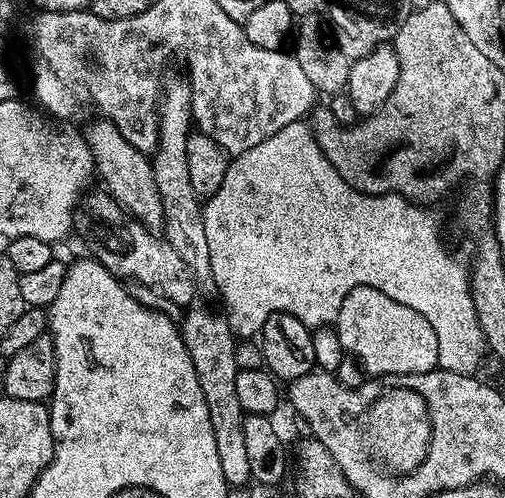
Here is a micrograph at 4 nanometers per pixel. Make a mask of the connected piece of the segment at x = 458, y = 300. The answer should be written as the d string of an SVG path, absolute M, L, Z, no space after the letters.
M305 120L288 123L288 127L280 127L280 131L276 131L276 135L264 139L248 151L237 154L227 164L226 174L218 190L210 197L205 198L202 206L204 236L208 239L208 259L210 260L210 270L214 276L212 285L213 288L216 287L222 292L222 301L226 304L224 313L230 322L230 330L234 332L235 338L250 337L253 333L255 336L273 313L292 315L296 319L300 319L300 323L307 325L311 331L319 327L329 326L336 321L337 311L344 302L344 297L357 285L367 284L368 287L379 288L380 291L388 295L389 299L412 307L413 310L420 312L425 319L428 319L428 322L432 323L439 347L439 369L471 375L477 374L479 372L478 364L481 363L482 356L487 356L488 350L486 340L481 335L476 335L474 308L470 294L470 270L456 254L449 253L446 250L446 241L442 238L442 225L438 222L437 215L430 209L433 208L422 203L409 201L407 197L401 197L395 193L357 193L338 174L336 167L332 167L332 163L328 163L324 151L320 151L320 147L316 143L314 132L311 131Z

